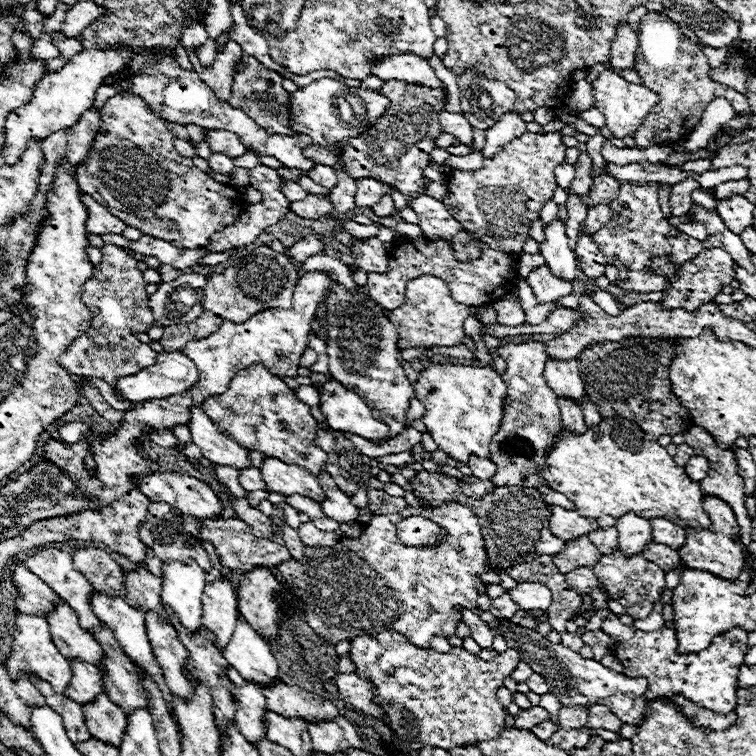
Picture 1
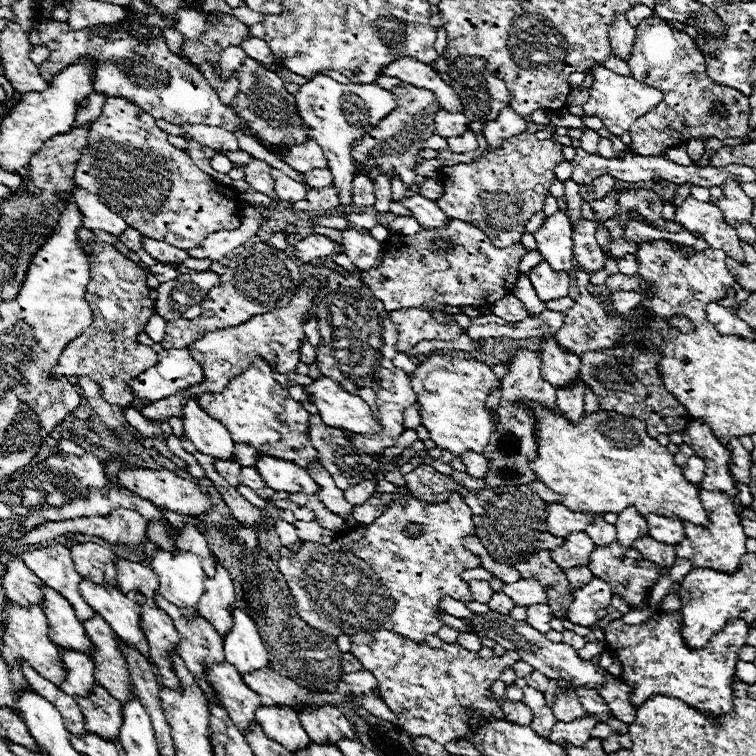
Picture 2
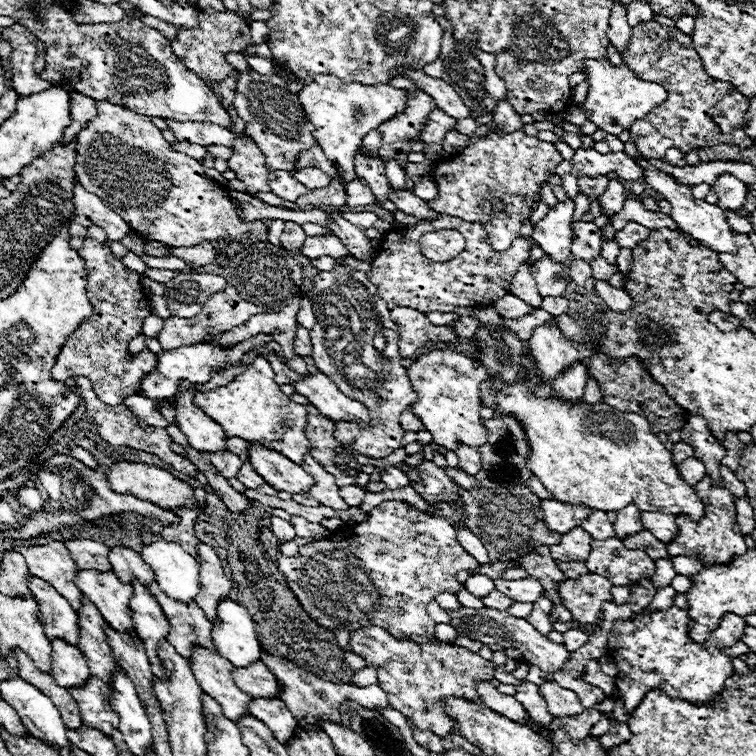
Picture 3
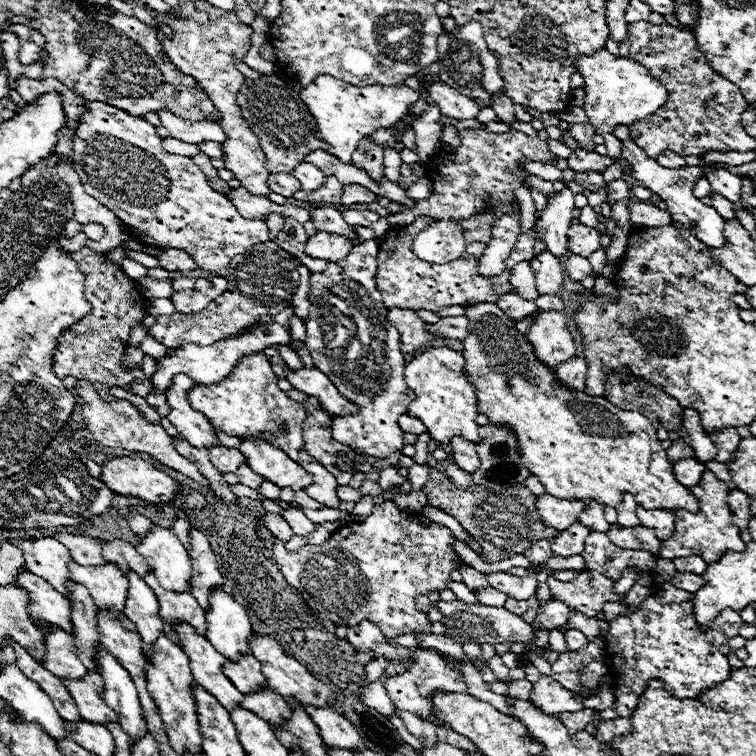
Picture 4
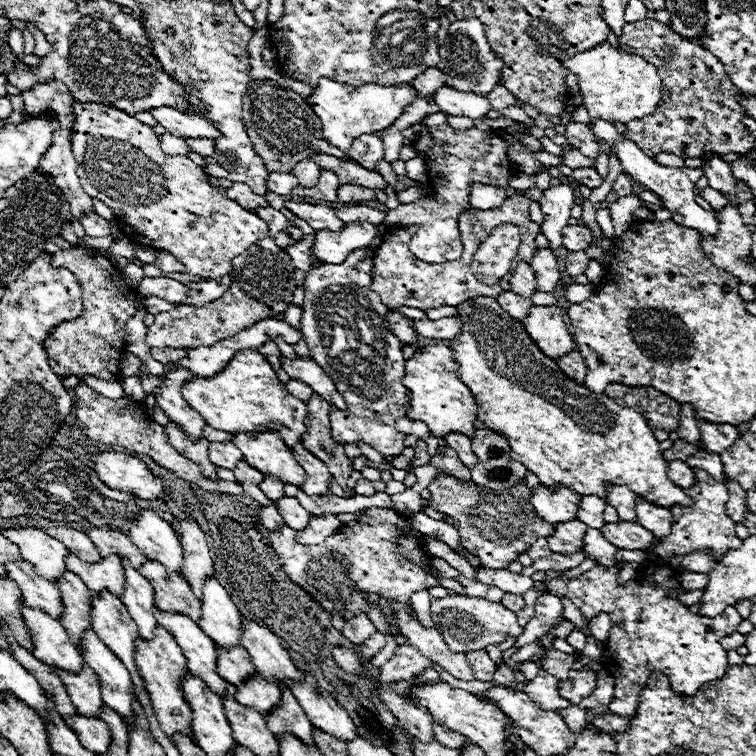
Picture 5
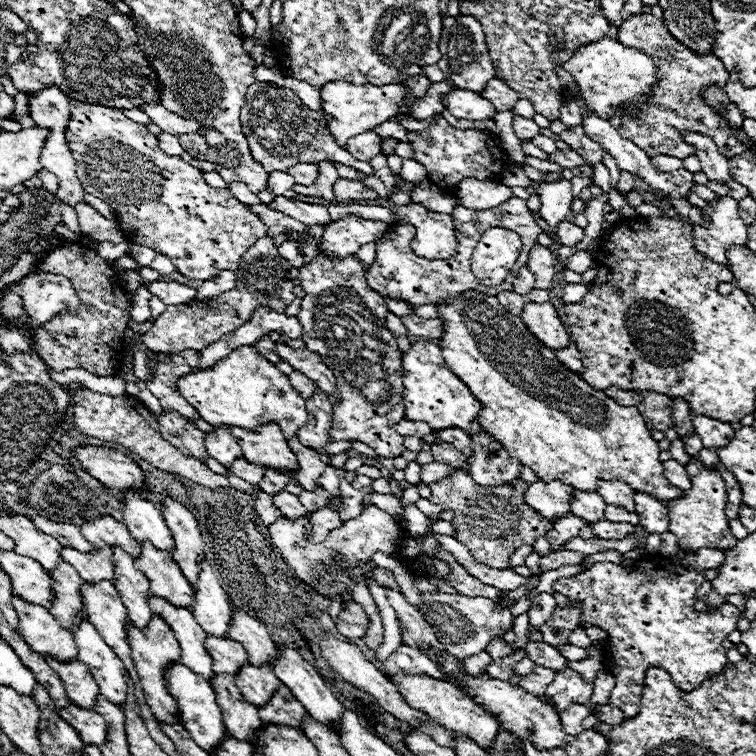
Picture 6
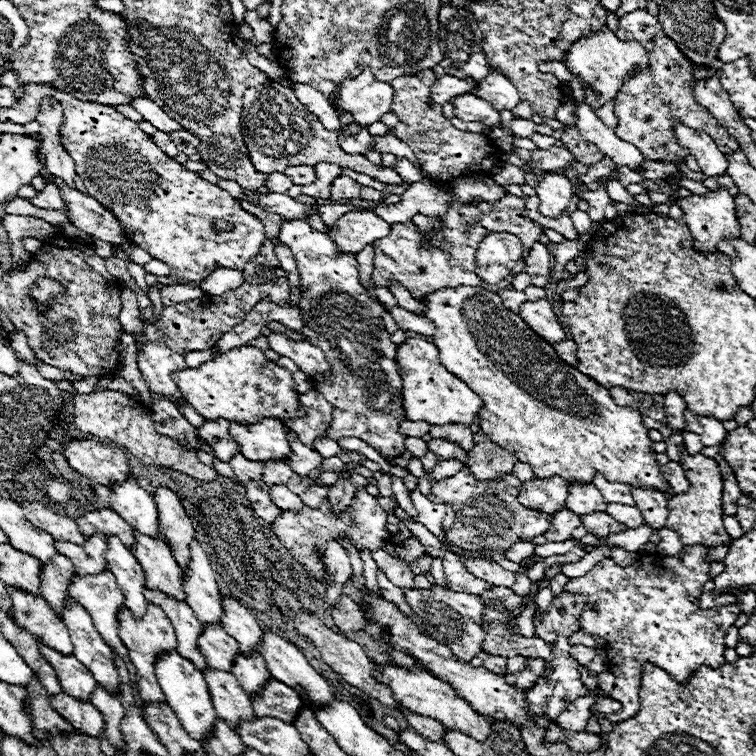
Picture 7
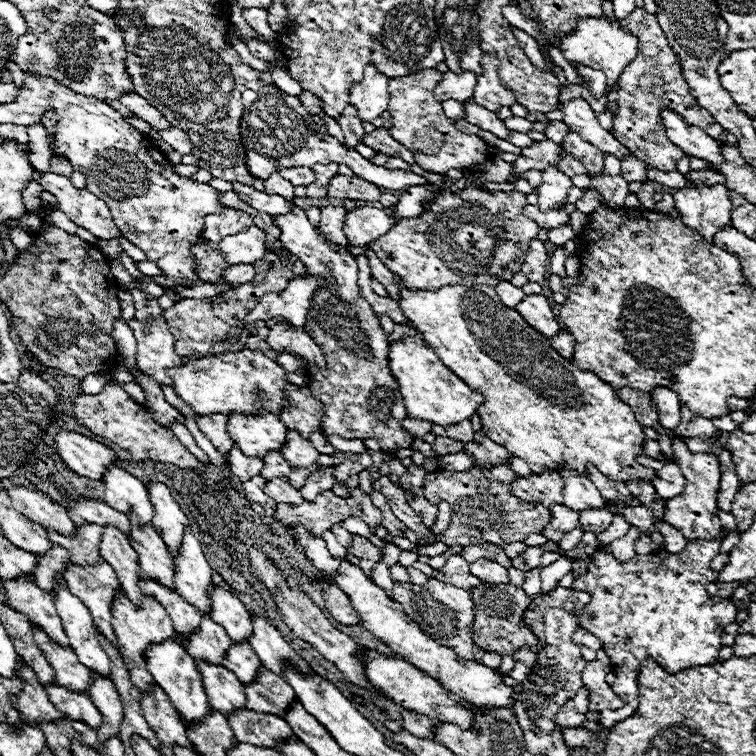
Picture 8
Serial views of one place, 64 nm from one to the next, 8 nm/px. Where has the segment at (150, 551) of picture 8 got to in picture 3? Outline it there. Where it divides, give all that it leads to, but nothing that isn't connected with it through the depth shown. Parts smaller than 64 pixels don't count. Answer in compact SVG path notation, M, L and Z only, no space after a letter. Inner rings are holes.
M156 582L150 586L152 596L156 596L156 602L162 606L164 614L170 620L168 642L176 648L176 652L180 652L180 656L184 656L188 662L192 660L192 648L196 644L200 644L202 648L212 648L212 652L216 652L212 642L212 622L196 606L196 602L174 602L158 588Z

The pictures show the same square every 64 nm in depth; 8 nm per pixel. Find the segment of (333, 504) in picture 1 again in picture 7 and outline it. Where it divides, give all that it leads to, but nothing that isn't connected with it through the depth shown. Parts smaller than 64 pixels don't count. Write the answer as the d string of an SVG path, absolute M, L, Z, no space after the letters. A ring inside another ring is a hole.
M288 432L288 444L292 450L292 456L286 460L286 464L302 478L308 478L312 470L322 466L322 456L312 446L302 444L294 432Z

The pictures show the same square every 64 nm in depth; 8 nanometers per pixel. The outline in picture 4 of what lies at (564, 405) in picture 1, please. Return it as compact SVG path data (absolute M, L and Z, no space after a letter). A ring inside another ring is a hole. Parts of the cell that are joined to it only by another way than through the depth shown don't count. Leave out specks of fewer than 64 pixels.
M570 358L568 362L560 364L560 368L556 370L556 378L560 380L560 384L568 384L568 388L572 388L574 392L584 392L586 370L588 364L584 358Z

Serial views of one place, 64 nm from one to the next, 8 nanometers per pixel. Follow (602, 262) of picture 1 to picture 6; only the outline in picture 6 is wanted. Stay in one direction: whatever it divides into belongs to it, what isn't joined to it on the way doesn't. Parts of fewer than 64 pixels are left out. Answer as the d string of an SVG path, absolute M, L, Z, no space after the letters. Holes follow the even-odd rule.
M562 222L558 226L558 242L564 246L576 246L584 238L584 230L572 222Z

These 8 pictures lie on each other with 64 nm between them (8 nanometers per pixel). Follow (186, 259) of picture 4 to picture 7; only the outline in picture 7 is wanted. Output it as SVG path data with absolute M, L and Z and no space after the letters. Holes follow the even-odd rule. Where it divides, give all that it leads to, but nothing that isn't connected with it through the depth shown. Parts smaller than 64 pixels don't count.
M150 260L144 268L146 268L148 272L152 272L152 274L156 274L156 276L170 276L168 264L164 264L164 262L160 262L160 260Z

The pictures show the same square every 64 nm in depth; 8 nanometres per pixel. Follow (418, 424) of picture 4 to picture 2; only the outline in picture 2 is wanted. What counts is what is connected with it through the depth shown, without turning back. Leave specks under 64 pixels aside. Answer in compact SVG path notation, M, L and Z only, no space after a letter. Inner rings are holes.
M412 404L410 408L406 408L406 414L404 414L404 426L414 430L418 424L420 424L420 404Z

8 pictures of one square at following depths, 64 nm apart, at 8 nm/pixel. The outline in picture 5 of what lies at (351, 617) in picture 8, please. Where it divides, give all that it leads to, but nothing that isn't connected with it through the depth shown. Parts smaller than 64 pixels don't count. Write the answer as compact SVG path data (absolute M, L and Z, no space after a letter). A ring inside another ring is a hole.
M358 614L352 620L346 620L342 636L346 636L352 644L364 644L372 634L376 632L376 626L366 618L366 614Z

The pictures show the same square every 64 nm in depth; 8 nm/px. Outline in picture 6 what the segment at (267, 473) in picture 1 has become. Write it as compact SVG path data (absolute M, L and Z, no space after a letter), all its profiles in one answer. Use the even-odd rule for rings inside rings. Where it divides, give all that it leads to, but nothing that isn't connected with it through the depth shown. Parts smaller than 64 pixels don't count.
M264 424L256 430L232 428L232 438L236 438L236 442L242 448L244 460L250 464L286 470L292 474L298 468L296 456L286 444L286 438L276 424Z

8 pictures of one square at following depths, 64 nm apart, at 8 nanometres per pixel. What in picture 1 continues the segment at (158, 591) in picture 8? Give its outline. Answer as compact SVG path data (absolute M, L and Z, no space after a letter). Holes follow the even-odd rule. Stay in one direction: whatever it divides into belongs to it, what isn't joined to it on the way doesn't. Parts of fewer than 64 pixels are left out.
M234 668L228 670L228 678L232 682L232 694L238 702L236 728L240 728L246 740L256 744L256 740L266 738L268 730L268 724L264 724L264 712L268 710L266 698L258 686L248 684Z

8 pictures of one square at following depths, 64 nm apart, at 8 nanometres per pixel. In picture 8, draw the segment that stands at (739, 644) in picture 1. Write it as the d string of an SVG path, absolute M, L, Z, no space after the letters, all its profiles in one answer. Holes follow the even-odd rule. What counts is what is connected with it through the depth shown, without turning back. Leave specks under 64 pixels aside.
M694 540L684 548L680 554L670 552L658 552L658 554L636 554L630 562L620 564L614 556L606 552L596 552L594 562L590 564L588 572L578 576L572 582L572 588L590 592L590 604L586 604L580 612L580 626L588 628L594 636L598 636L604 644L604 652L610 658L616 682L612 684L612 690L616 696L624 700L624 708L600 712L602 726L610 728L620 720L626 720L632 716L638 708L638 672L646 658L656 660L666 672L680 672L688 668L696 668L702 664L716 664L720 662L720 648L722 648L722 630L732 620L736 620L738 608L732 604L732 600L726 598L710 598L706 592L706 584L714 582L718 578L718 572L710 568L712 558L720 550L720 540Z

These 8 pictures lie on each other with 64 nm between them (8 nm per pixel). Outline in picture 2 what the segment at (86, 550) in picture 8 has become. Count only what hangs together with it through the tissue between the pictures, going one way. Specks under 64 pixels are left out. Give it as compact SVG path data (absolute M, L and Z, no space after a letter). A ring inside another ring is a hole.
M88 578L80 582L80 592L88 606L110 624L118 640L144 652L150 660L150 646L140 628L140 606L132 592L124 594L120 588L96 586Z

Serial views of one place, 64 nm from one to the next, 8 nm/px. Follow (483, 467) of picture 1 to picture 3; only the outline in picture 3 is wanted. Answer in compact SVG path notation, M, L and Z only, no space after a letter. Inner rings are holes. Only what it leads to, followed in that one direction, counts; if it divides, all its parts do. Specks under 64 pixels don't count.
M460 444L456 454L460 460L460 468L464 472L468 472L470 476L476 476L482 470L482 458L480 458L480 452L476 448L468 448L468 446Z

